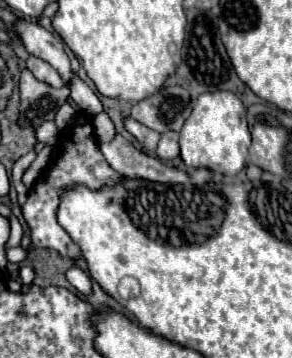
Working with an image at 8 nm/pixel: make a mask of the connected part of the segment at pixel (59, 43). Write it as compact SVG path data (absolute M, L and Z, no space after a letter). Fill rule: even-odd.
M19 18L17 32L29 54L47 60L59 72L63 82L69 84L73 80L75 72L71 70L71 62L69 62L67 54L63 52L63 40L57 34L47 32L39 24L25 20L25 18Z

